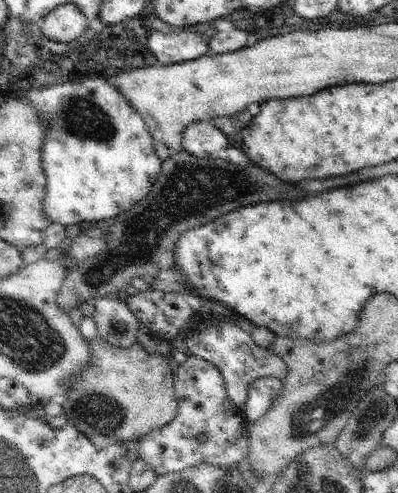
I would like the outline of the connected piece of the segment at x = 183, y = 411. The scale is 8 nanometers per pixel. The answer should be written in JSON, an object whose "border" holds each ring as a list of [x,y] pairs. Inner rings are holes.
{"border":[[[188,354],[185,362],[173,366],[174,391],[179,399],[178,415],[162,429],[154,430],[139,440],[140,446],[137,450],[140,458],[153,466],[157,476],[199,466],[201,463],[222,468],[236,468],[249,452],[250,436],[243,412],[229,400],[226,384],[219,369],[211,362],[191,354]],[[200,435],[205,439],[200,441]]]}

